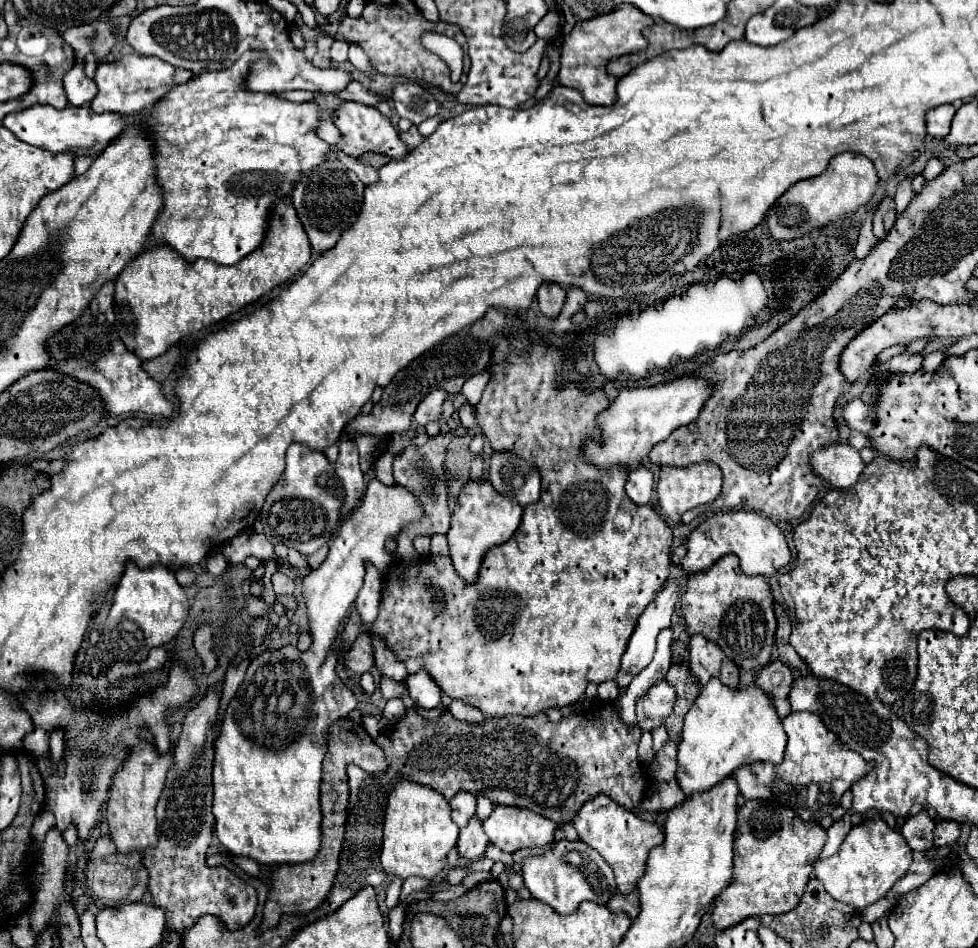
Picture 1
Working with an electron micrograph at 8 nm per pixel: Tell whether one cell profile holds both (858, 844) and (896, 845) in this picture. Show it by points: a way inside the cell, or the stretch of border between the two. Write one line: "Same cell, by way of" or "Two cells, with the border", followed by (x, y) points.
Same cell, by way of (885, 856)

